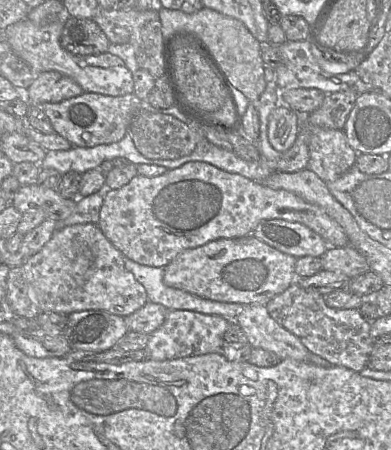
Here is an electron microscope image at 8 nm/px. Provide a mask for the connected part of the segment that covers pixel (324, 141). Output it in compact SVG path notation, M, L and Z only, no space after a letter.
M314 128L312 131L307 168L323 181L339 179L355 165L357 156L343 129Z

